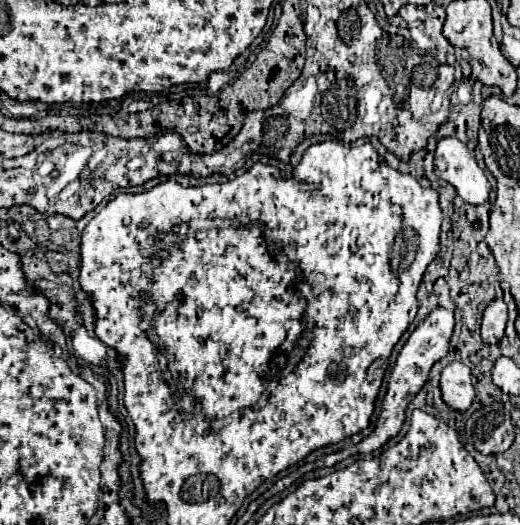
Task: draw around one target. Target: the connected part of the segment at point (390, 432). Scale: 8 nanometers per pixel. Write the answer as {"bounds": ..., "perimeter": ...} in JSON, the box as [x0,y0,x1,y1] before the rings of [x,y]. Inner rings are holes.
{"bounds":[357,308,455,454],"perimeter":[[[435,308],[423,322],[417,324],[417,328],[413,330],[413,334],[409,336],[409,340],[405,342],[403,350],[397,356],[395,368],[389,376],[389,384],[387,384],[387,394],[383,398],[383,412],[377,420],[377,426],[373,430],[371,436],[367,436],[365,440],[361,440],[357,444],[357,450],[363,454],[369,454],[371,450],[379,450],[385,442],[389,442],[391,438],[395,438],[405,422],[405,410],[409,406],[409,402],[417,396],[417,392],[425,386],[429,370],[433,368],[433,364],[437,360],[441,360],[443,356],[447,356],[449,352],[449,340],[455,328],[455,318],[451,310],[445,308]]]}

